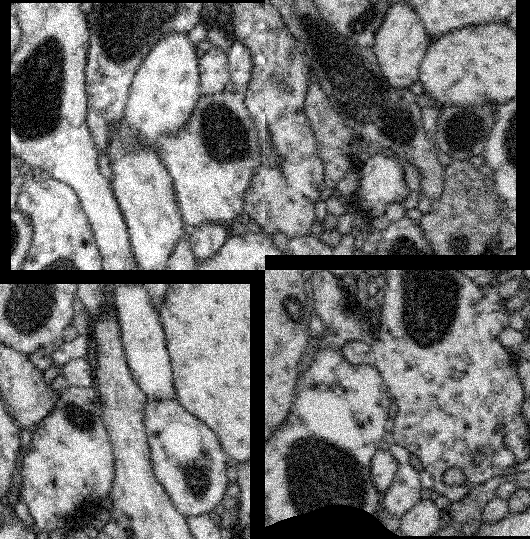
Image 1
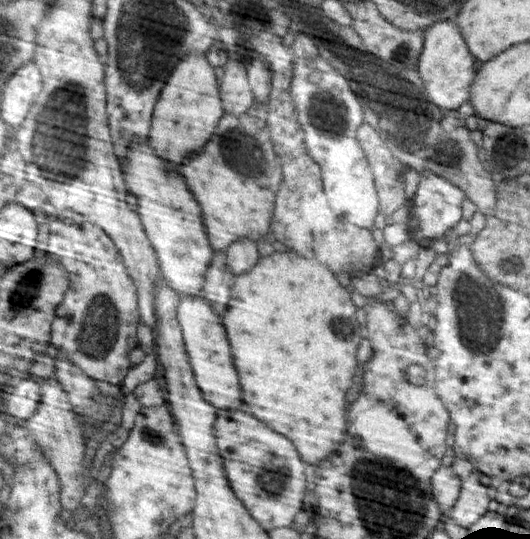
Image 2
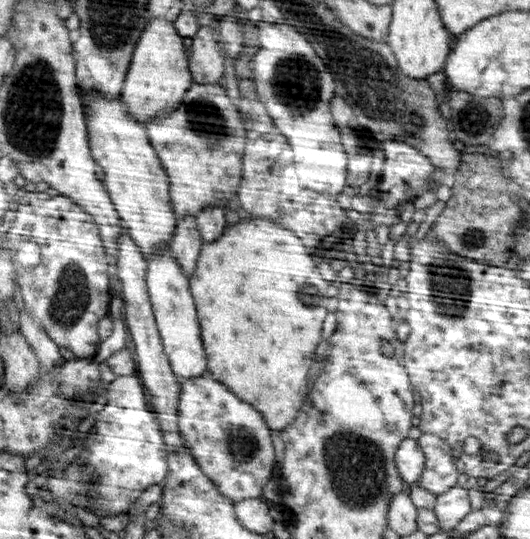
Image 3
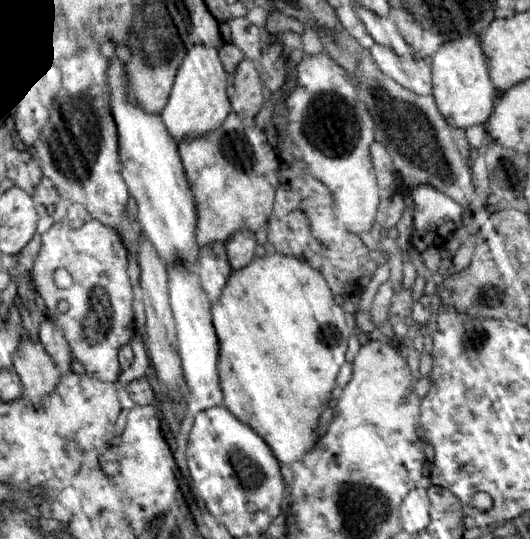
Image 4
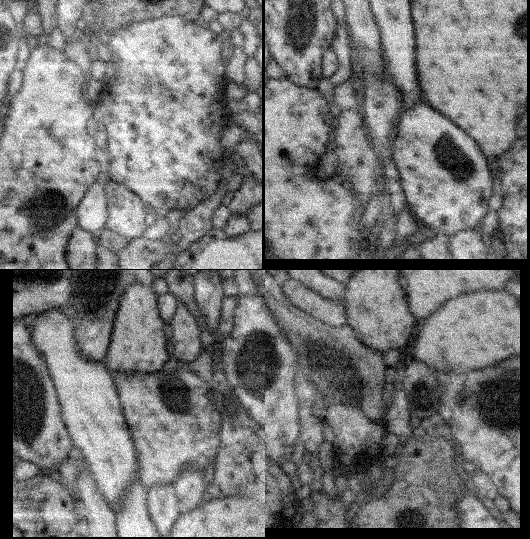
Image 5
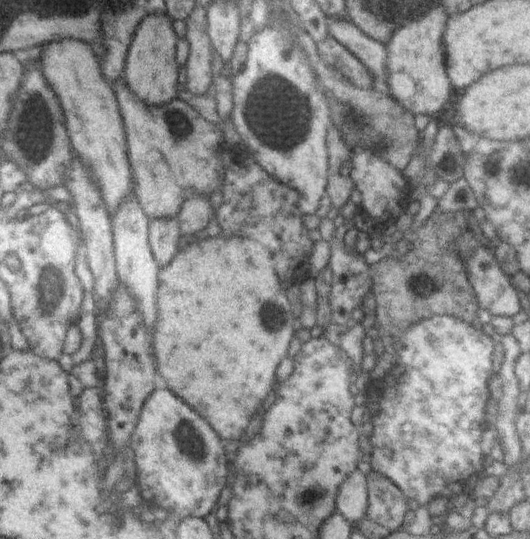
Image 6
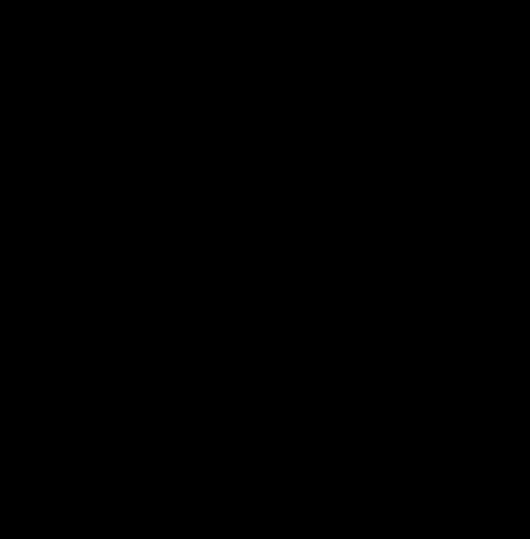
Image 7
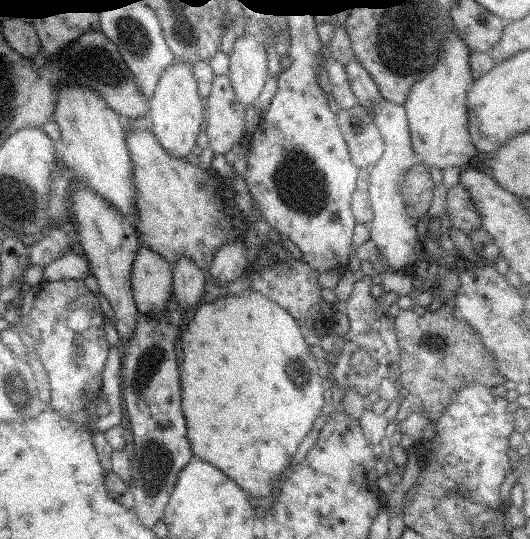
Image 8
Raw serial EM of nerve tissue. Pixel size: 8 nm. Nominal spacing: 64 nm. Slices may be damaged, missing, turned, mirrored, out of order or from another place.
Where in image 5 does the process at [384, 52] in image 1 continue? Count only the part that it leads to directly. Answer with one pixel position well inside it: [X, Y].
[377, 307]

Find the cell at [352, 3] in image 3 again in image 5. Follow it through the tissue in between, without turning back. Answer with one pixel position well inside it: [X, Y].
[327, 311]

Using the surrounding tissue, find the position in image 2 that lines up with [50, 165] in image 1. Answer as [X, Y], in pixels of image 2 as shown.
[77, 204]

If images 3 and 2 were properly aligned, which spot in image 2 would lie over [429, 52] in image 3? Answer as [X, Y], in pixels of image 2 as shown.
[460, 80]

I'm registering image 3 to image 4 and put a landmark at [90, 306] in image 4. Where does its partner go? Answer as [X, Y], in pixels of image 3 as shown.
[67, 281]

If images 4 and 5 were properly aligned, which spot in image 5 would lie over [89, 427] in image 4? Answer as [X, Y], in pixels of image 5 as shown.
[294, 135]

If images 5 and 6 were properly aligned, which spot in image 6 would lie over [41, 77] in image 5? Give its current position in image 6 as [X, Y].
[312, 363]

